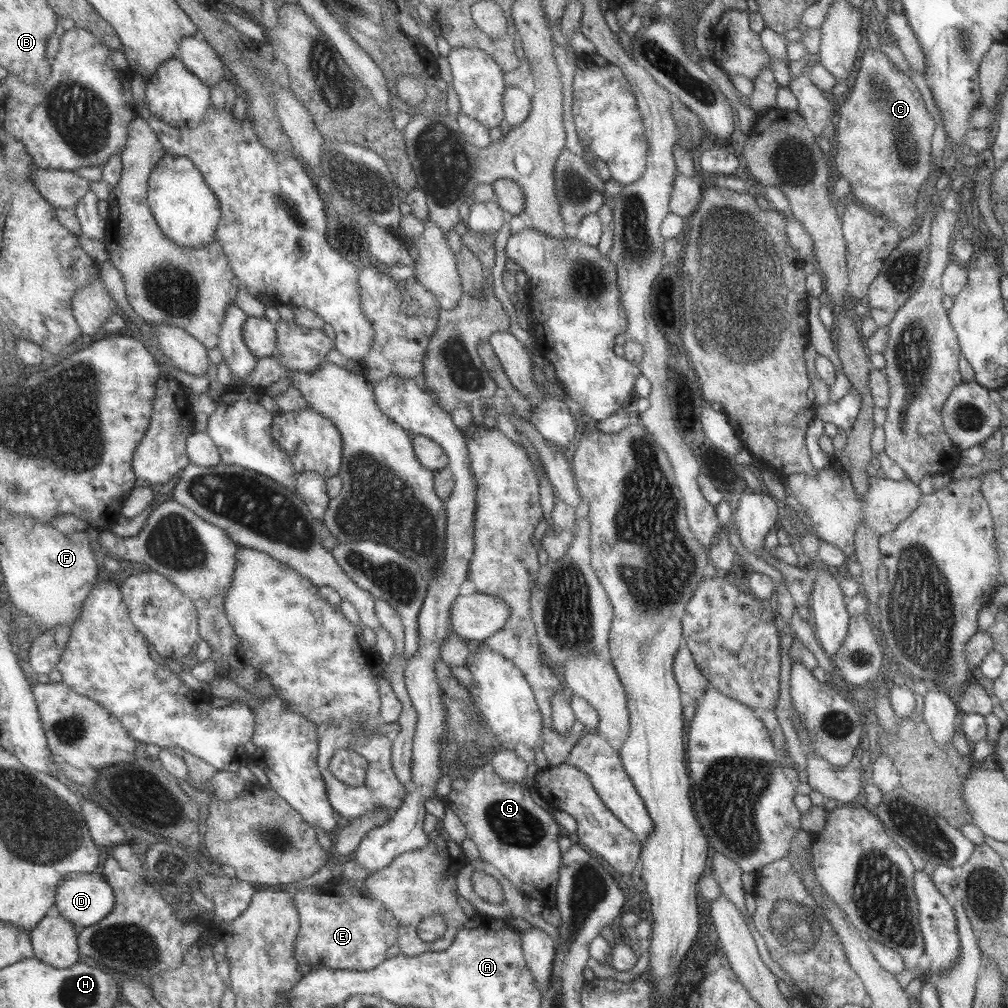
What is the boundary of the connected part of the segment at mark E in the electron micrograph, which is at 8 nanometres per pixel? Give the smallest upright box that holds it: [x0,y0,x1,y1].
[295,878,401,970]

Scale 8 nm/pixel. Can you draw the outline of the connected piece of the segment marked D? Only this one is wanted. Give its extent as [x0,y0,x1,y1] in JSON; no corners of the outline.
[54,872,116,929]

